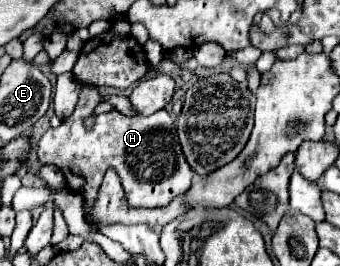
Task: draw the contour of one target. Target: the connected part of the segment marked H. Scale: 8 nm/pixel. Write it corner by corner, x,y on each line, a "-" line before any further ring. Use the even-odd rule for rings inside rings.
84,85
80,91
80,99
78,105
74,109
74,113
62,121
62,125
58,129
48,129
40,143
38,143
38,159
42,165
56,165
64,177
66,177
66,185
74,191
80,191
82,195
86,195
86,207
92,205
92,201
96,199
98,187
102,183
102,177
106,173
108,167
114,167
116,173
120,175
120,181
124,185
126,197
130,207
166,207
174,197
186,193
192,185
192,169
182,153
182,147
178,143
178,135
176,135
176,127
174,121
170,117
170,113
166,109
160,109
158,113
152,113
148,117
144,115
124,115
116,109
108,111
108,113
100,113
94,115
94,107
100,103
100,93
98,89
94,89
94,85
-
86,119
94,119
92,129
88,129
84,123

